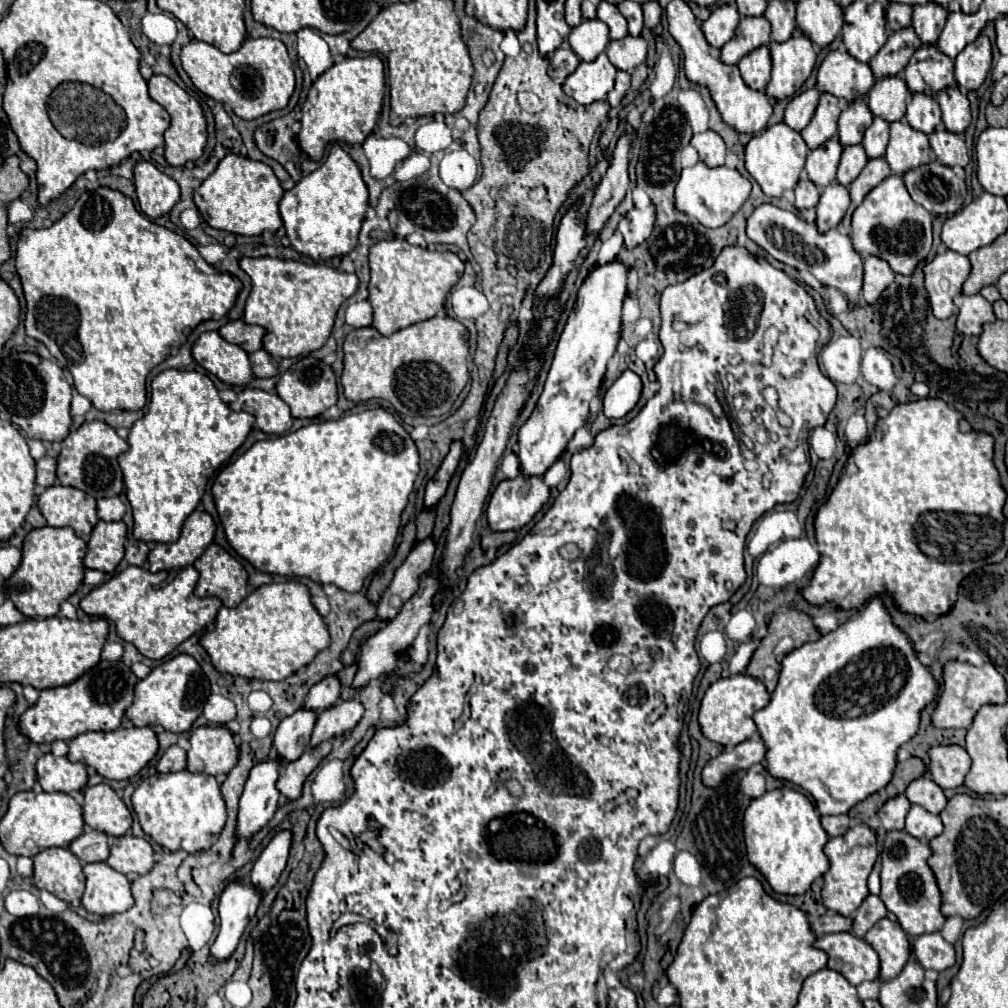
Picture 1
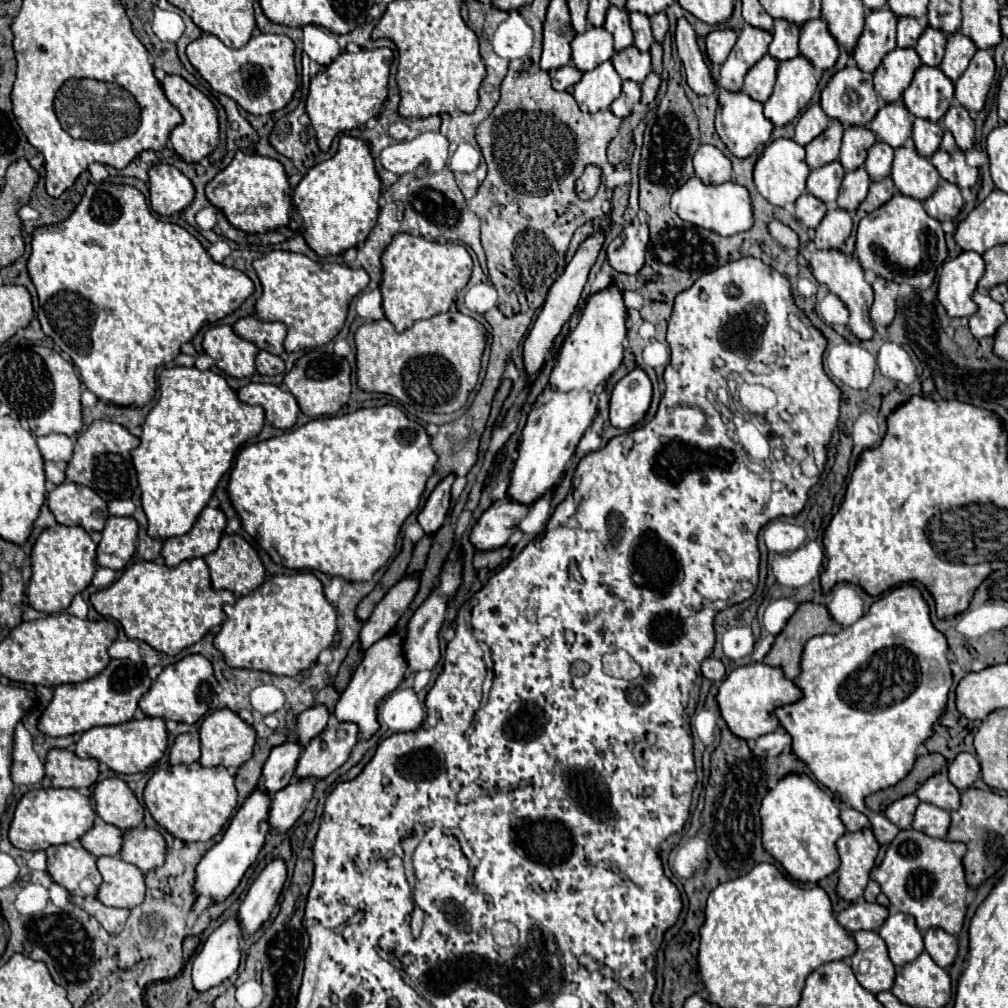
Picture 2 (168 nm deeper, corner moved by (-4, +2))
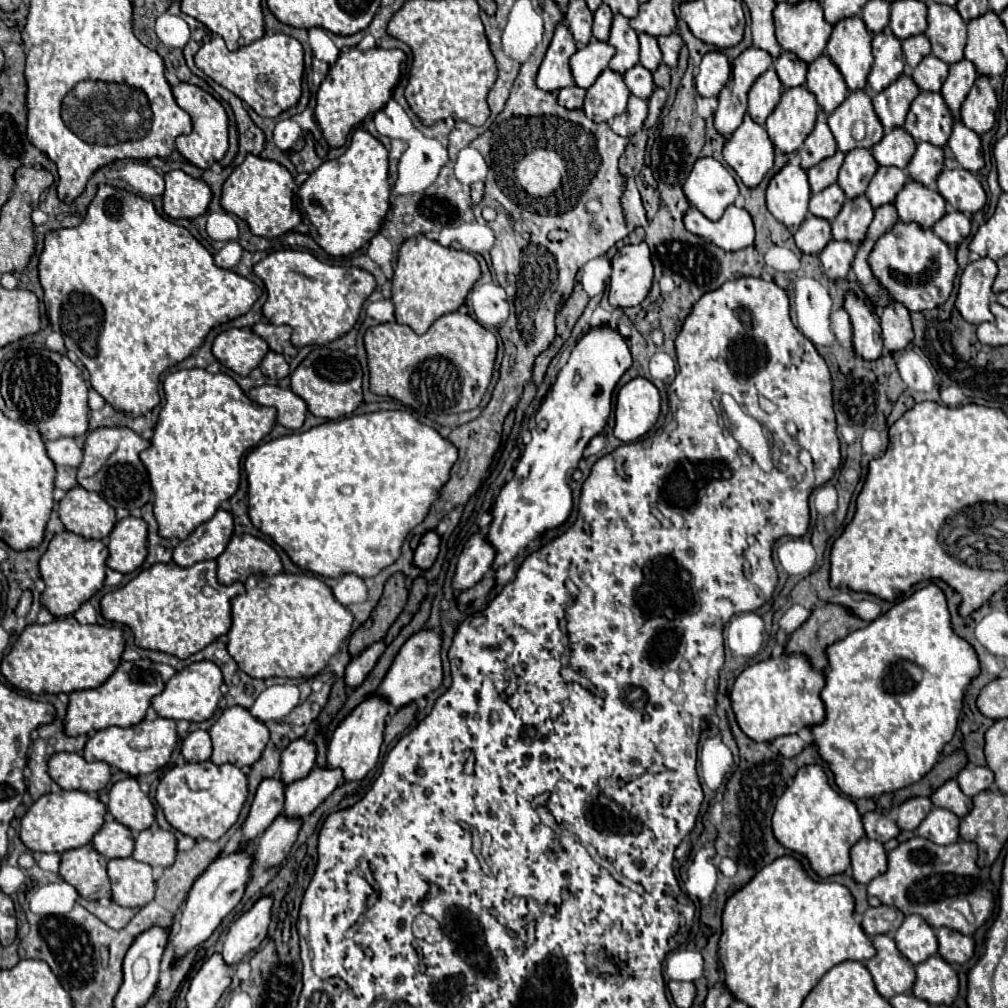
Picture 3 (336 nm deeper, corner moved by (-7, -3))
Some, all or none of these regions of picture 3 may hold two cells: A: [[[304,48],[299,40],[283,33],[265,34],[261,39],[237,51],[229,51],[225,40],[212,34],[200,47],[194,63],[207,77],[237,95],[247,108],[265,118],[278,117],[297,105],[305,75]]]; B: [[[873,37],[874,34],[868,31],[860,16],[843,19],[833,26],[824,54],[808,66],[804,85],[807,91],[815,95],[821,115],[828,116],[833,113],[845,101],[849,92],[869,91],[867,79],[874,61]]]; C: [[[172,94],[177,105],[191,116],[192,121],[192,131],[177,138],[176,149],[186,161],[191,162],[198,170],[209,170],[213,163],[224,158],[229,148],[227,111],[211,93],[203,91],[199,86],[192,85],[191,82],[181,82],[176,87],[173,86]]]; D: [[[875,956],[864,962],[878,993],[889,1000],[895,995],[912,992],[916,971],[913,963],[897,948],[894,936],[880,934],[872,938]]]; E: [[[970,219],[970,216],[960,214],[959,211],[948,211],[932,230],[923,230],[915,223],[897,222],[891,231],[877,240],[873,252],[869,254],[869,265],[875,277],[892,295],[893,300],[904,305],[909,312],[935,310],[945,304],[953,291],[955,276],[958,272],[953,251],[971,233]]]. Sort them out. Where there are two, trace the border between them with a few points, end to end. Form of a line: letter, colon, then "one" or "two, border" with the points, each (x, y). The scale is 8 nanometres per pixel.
A: one
B: two, border (824, 54), (838, 70), (850, 91)
C: one
D: one
E: two, border (932, 229), (942, 240), (953, 249)

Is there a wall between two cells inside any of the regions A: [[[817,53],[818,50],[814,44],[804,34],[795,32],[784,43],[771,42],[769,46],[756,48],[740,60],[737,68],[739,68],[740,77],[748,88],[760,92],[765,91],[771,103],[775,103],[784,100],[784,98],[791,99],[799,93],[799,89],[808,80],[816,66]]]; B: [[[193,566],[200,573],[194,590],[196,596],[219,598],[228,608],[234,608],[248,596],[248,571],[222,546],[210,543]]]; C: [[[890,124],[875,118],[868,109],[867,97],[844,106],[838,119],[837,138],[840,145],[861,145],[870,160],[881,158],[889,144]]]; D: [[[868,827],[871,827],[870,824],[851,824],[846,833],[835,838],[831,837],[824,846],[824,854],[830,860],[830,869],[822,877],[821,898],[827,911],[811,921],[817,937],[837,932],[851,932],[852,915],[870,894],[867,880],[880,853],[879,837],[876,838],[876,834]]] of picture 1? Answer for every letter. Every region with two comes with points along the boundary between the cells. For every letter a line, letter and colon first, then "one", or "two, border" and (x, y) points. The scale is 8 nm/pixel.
A: two, border (769, 46), (771, 70), (770, 79), (765, 85), (765, 90)
B: one
C: two, border (874, 117), (863, 134), (861, 144)
D: two, border (827, 910), (831, 909), (851, 917)

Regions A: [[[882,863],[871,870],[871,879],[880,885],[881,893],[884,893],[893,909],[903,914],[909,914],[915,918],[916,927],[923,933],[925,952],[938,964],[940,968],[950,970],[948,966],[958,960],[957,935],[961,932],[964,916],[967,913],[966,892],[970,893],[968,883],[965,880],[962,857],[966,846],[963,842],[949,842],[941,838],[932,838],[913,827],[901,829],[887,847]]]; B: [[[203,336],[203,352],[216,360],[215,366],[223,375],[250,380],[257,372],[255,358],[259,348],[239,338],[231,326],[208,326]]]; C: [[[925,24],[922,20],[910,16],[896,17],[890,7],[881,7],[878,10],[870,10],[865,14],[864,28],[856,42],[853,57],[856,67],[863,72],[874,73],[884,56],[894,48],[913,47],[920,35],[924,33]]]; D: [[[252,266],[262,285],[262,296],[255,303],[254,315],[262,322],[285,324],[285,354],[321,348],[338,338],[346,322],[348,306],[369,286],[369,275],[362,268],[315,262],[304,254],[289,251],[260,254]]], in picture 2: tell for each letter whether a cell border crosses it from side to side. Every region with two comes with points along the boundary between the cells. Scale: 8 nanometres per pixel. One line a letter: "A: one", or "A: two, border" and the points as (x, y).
A: two, border (923, 933), (930, 927), (939, 927), (956, 936)
B: one
C: two, border (897, 17), (896, 32), (897, 46)
D: one

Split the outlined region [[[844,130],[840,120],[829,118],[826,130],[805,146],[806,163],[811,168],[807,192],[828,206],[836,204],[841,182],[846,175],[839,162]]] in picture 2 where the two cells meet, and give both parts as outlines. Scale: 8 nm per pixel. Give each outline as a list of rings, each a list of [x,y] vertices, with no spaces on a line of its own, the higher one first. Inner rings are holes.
[[[829,118],[829,123],[822,132],[805,146],[806,163],[809,168],[820,168],[828,162],[839,160],[839,151],[845,126],[836,118]]]
[[[839,160],[811,169],[807,178],[807,192],[820,198],[826,205],[834,206],[845,175],[846,171]]]

